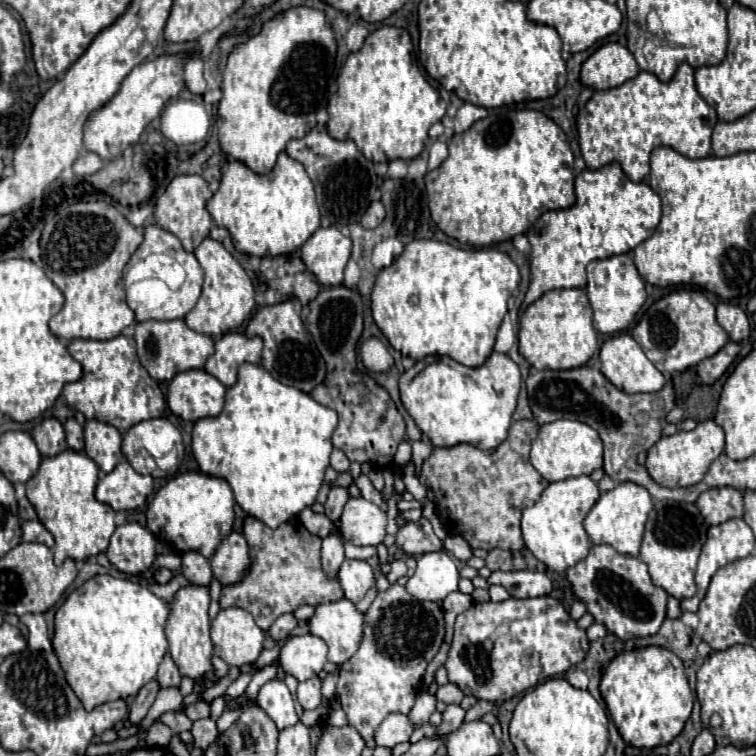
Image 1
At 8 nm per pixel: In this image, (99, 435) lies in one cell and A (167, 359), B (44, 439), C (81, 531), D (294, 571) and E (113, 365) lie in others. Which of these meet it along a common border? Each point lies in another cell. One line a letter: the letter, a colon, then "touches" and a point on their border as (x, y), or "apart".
A: apart
B: apart
C: touches (93, 461)
D: apart
E: touches (106, 424)

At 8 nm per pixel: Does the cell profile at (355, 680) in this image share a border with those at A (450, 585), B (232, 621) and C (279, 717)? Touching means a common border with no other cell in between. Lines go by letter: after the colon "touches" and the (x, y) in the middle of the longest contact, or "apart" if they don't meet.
A: touches (418, 598)
B: apart
C: apart

